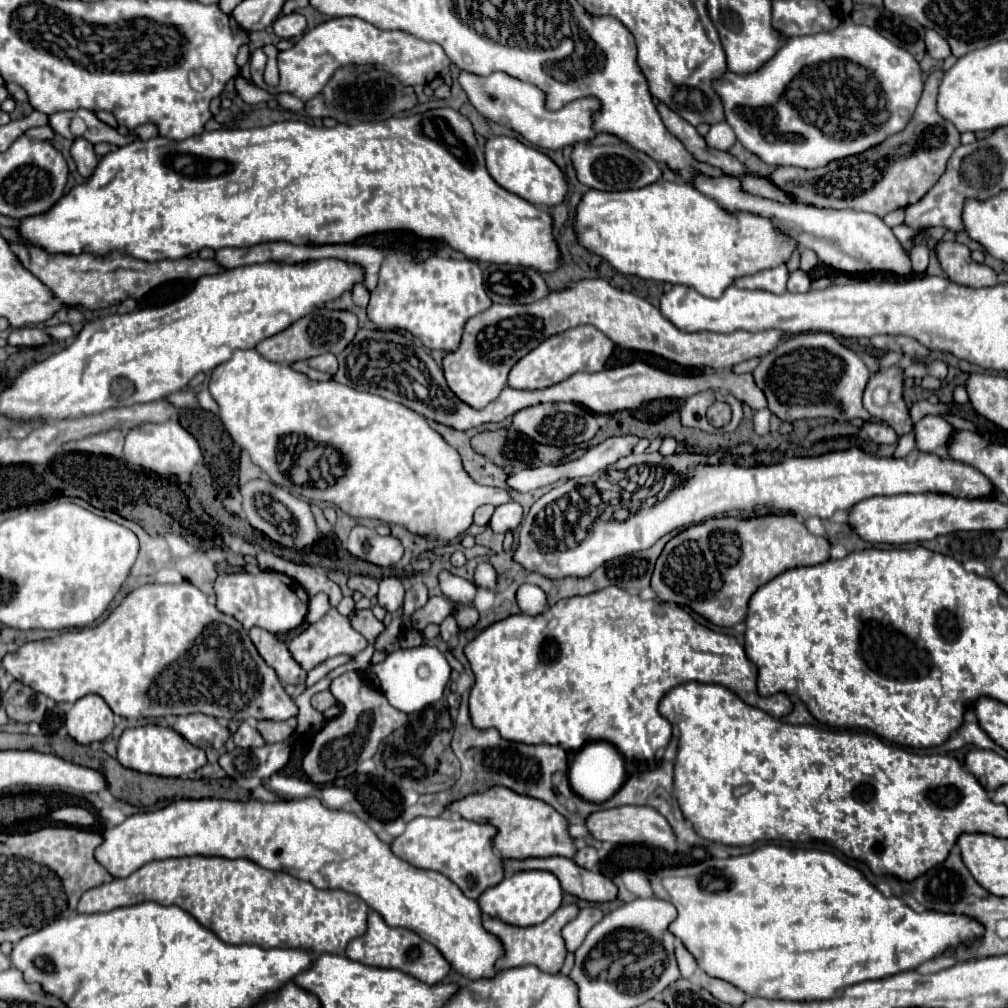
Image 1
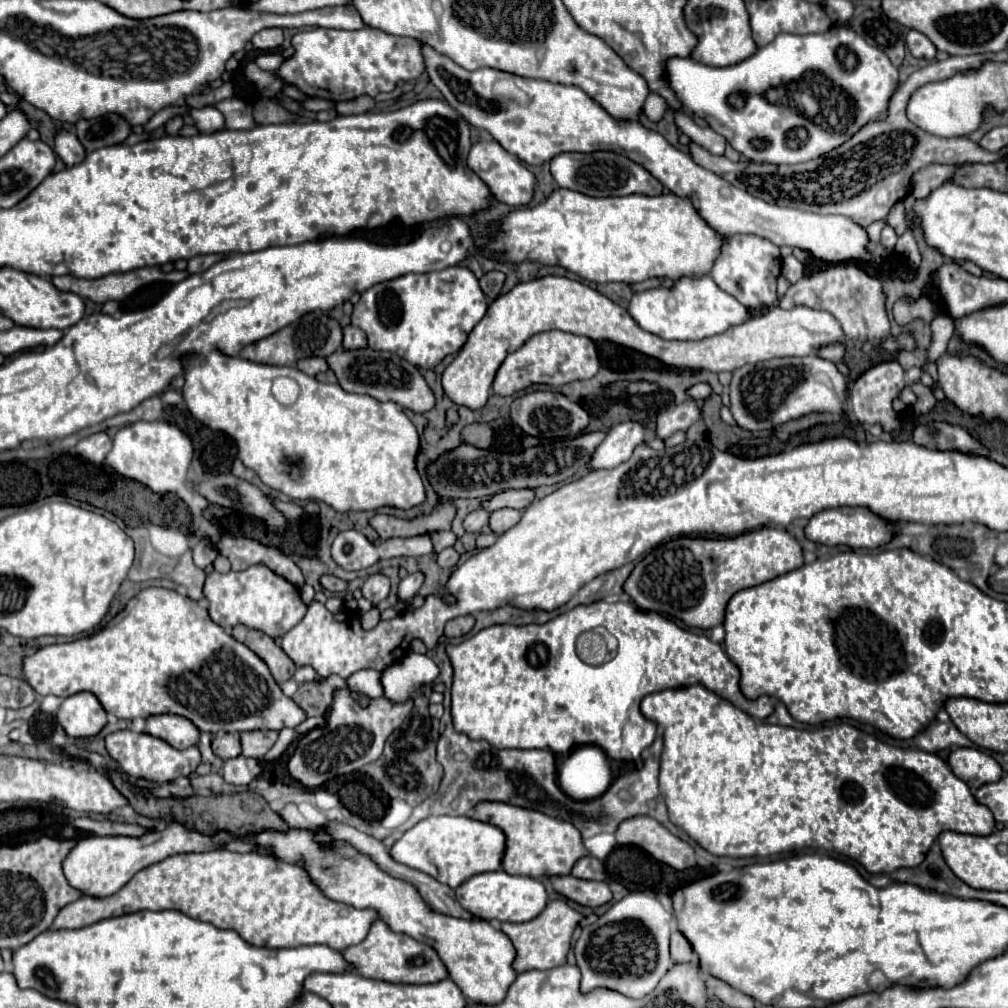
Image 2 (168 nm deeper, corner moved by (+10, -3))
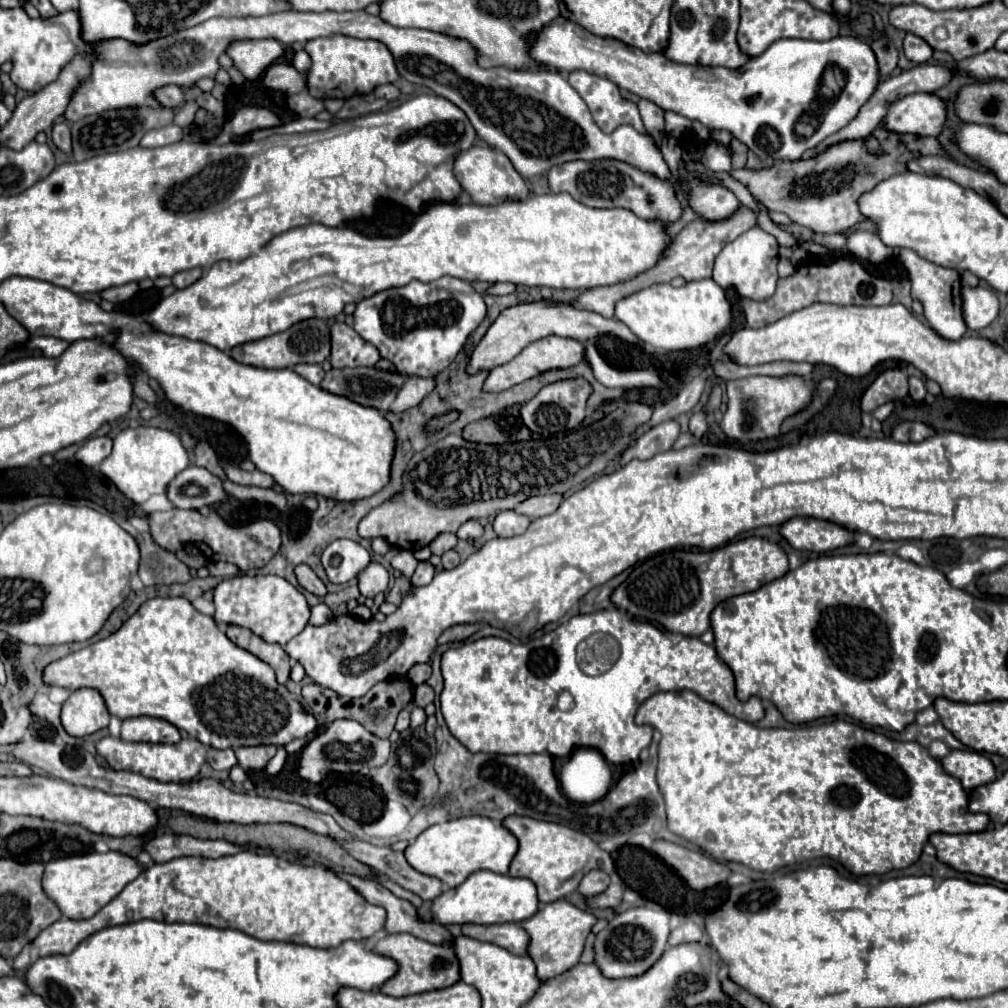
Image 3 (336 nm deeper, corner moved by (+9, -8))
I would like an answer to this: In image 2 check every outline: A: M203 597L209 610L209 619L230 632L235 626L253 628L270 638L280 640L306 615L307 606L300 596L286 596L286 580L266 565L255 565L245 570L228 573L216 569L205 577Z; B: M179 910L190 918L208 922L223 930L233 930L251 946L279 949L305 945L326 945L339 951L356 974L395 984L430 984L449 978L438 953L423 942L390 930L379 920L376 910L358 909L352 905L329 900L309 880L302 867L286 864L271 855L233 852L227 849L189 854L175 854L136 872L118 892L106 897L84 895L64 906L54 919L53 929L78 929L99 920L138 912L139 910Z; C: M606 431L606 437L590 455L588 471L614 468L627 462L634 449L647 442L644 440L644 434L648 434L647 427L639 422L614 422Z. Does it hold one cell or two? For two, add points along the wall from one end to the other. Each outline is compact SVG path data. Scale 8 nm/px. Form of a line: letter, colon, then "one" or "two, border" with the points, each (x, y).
A: one
B: two, border (378, 919), (369, 927), (367, 934), (360, 941), (346, 947), (341, 952)
C: one

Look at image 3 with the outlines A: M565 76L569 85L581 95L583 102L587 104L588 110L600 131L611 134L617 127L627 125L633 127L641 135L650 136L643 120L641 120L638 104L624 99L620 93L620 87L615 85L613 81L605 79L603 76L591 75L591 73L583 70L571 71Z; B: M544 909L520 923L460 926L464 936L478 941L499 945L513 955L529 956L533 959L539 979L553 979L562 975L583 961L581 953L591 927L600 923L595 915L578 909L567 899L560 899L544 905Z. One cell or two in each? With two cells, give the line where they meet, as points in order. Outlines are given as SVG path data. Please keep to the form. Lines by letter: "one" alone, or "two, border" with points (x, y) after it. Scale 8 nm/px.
A: one
B: two, border (520, 923), (529, 935), (528, 955)

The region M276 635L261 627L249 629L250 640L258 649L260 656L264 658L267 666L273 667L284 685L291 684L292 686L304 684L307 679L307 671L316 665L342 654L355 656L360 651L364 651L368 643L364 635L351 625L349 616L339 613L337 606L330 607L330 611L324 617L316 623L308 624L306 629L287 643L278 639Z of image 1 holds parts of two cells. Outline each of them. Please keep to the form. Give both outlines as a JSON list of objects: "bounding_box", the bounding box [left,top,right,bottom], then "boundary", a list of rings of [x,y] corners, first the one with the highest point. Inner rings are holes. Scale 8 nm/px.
[{"bounding_box":[287,606,367,671],"boundary":[[[337,606],[330,607],[324,617],[316,621],[316,623],[308,624],[299,635],[287,642],[288,650],[292,658],[295,659],[301,667],[310,671],[316,665],[327,661],[327,659],[334,658],[338,655],[348,654],[355,656],[360,651],[364,651],[367,646],[367,639],[364,635],[356,631],[351,625],[349,616],[339,613]]]},{"bounding_box":[249,627,307,686],"boundary":[[[251,627],[249,637],[254,643],[260,656],[264,658],[267,666],[273,667],[284,685],[297,686],[304,684],[307,679],[307,671],[292,658],[287,643],[278,639],[277,634],[270,633],[261,627]]]}]

